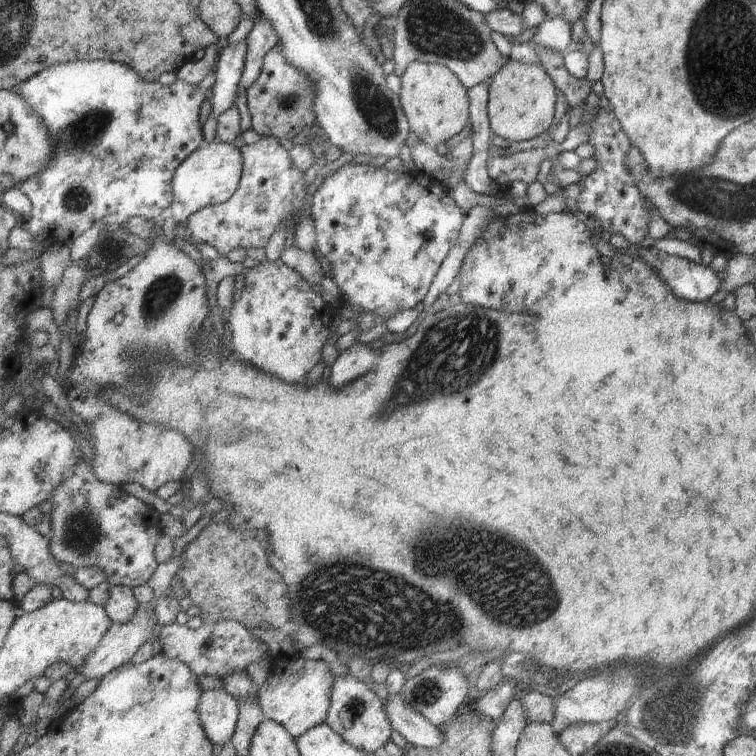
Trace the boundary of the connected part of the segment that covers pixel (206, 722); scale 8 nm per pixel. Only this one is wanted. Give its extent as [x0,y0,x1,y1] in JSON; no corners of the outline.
[198,688,240,747]

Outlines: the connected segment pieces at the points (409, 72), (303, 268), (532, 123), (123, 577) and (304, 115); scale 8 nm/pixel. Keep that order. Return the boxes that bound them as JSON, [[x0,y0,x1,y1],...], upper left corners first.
[[400,61,469,147],[281,240,323,286],[488,61,557,142],[48,460,163,588],[246,43,318,138]]

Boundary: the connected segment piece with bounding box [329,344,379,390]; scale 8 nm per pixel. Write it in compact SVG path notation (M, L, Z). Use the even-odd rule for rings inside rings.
M358 344L339 354L332 364L329 376L330 382L333 382L333 388L339 390L347 386L345 382L353 382L372 371L378 351L367 348L367 345Z

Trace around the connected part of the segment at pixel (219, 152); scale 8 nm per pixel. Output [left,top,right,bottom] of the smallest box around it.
[170,138,244,227]

